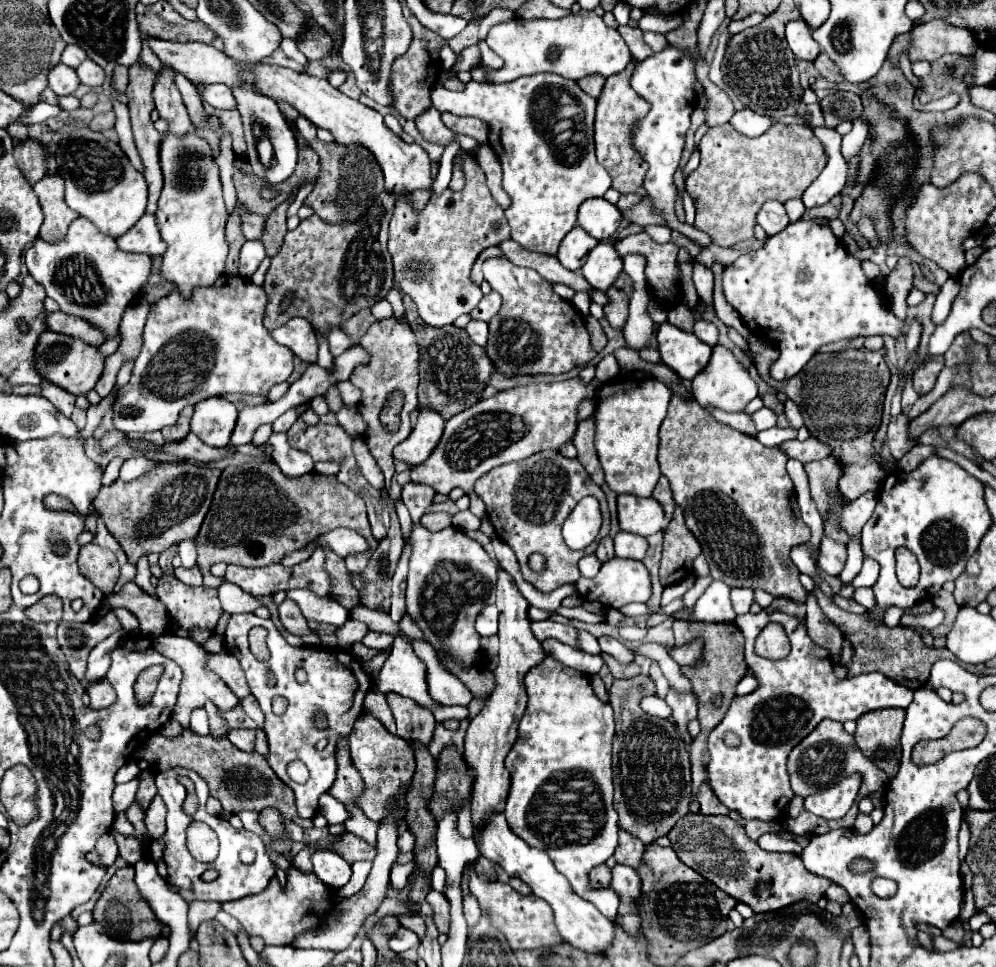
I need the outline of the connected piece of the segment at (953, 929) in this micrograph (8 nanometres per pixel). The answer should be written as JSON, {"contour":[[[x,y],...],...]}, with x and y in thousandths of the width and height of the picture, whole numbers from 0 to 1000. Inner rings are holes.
{"contour":[[[960,951],[956,958],[952,958],[950,962],[946,962],[946,966],[948,966],[950,970],[954,970],[954,972],[966,974],[966,970],[968,970],[968,960],[966,960],[966,953],[964,953],[964,951]]]}

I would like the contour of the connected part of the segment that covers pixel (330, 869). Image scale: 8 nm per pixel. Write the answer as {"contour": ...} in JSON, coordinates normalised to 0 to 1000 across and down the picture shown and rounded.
{"contour":[[[329,879],[313,881],[313,896],[317,908],[331,920],[339,920],[347,916],[353,906],[351,893],[347,889],[341,889],[337,881],[329,881]]]}

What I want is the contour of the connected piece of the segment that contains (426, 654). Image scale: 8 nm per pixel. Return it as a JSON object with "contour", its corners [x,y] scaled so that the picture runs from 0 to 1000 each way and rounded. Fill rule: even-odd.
{"contour":[[[418,662],[414,668],[418,678],[428,687],[428,705],[432,720],[448,730],[470,730],[470,726],[474,724],[472,714],[442,687],[438,672],[424,662]]]}

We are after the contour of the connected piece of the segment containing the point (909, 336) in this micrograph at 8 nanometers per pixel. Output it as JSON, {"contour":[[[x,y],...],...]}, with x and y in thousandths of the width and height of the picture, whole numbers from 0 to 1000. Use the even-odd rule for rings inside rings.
{"contour":[[[918,332],[910,345],[910,360],[912,365],[916,365],[923,357],[924,349],[925,349],[925,336]]]}

